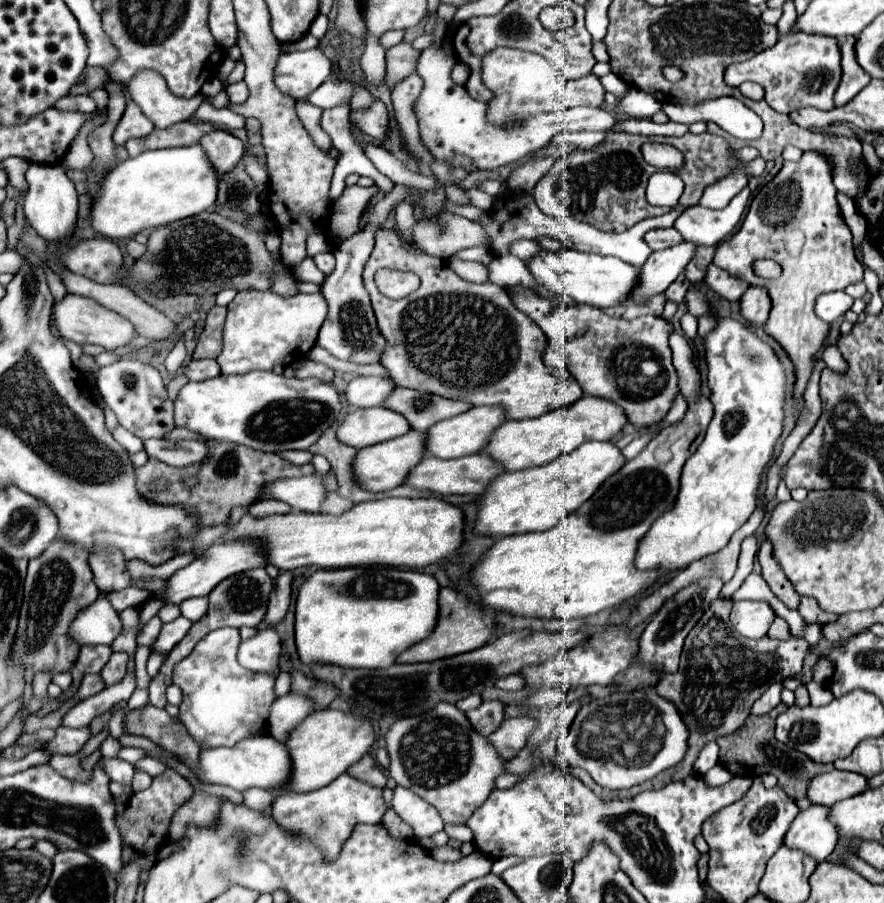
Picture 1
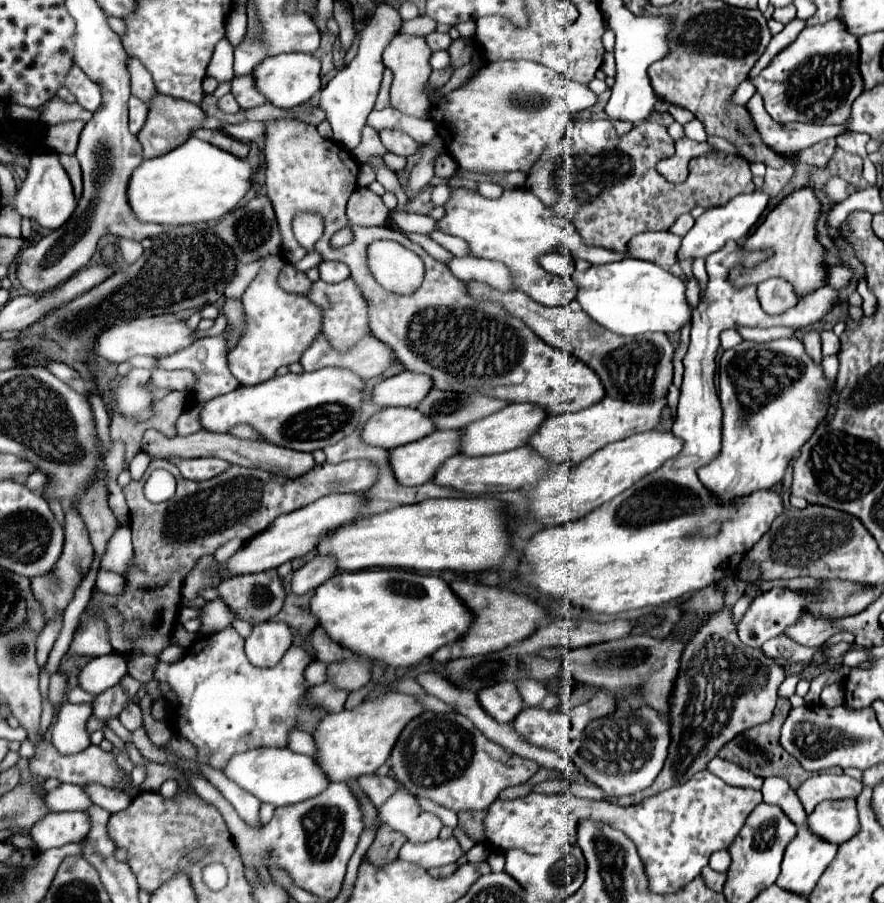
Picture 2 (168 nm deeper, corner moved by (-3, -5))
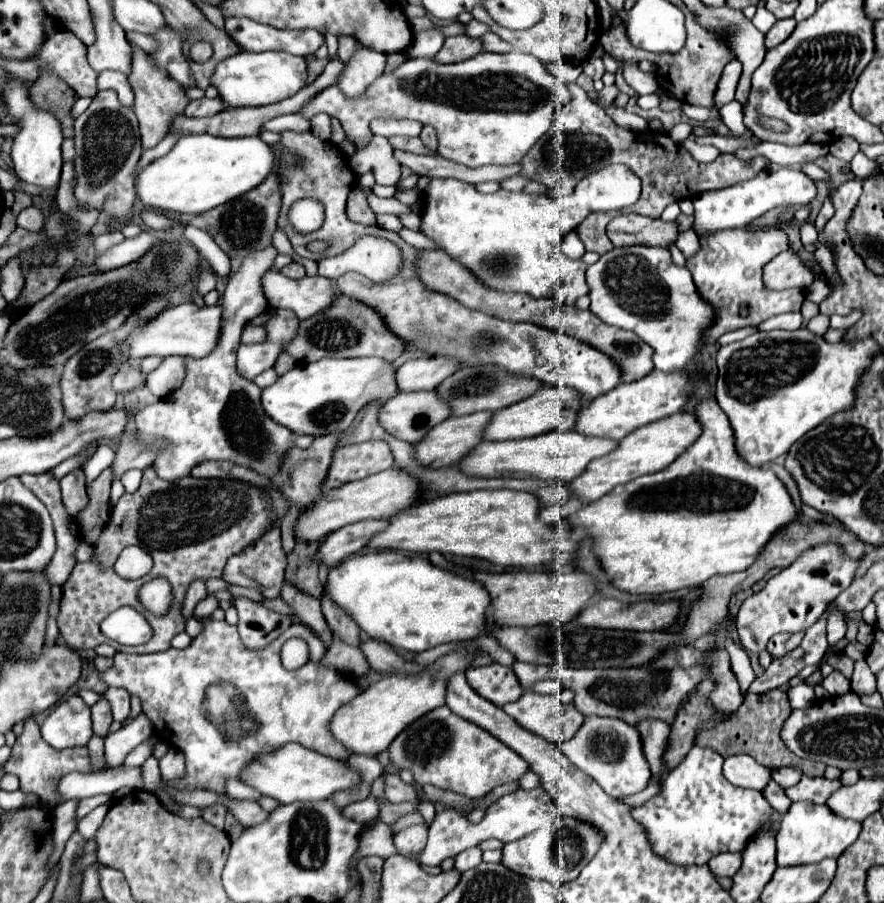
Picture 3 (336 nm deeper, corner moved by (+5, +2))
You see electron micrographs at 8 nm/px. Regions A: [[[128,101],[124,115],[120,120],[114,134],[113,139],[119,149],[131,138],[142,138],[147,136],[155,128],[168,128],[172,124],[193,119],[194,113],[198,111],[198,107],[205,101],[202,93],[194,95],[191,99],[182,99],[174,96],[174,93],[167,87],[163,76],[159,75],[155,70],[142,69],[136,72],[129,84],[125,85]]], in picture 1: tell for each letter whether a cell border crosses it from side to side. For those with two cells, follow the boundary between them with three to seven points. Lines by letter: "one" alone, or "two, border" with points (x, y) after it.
A: two, border (128, 99), (130, 98), (155, 126)

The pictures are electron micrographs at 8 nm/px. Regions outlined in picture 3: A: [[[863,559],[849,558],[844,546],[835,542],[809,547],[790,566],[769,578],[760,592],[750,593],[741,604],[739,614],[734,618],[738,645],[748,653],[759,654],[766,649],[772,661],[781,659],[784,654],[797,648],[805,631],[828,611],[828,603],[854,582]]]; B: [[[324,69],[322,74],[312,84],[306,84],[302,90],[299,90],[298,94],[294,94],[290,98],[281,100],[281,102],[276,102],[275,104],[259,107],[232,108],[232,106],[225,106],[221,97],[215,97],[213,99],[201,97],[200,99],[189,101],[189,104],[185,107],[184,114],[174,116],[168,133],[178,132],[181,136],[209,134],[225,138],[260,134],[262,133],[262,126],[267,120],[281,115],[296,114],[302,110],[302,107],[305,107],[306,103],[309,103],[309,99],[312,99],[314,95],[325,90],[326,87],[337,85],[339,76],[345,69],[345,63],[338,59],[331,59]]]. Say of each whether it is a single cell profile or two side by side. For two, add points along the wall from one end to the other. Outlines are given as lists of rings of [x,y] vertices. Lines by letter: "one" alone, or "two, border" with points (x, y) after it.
A: two, border (803, 633), (777, 633), (767, 642), (766, 648)
B: two, border (225, 106), (217, 113), (208, 116), (189, 117), (183, 114)

